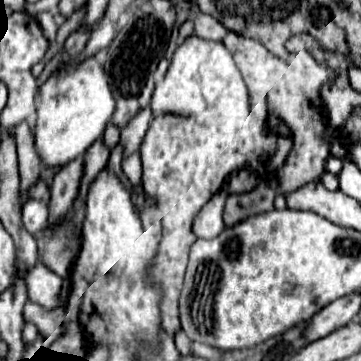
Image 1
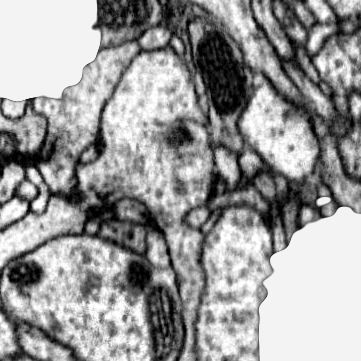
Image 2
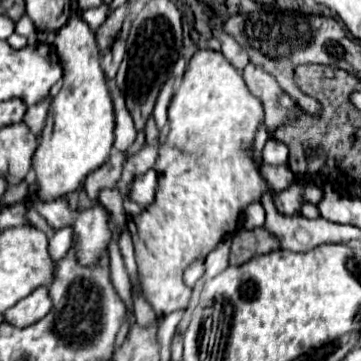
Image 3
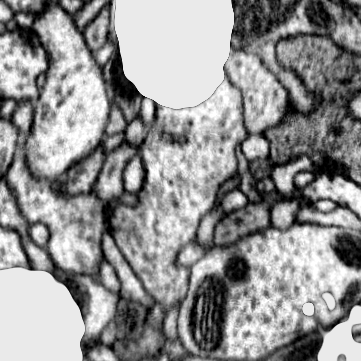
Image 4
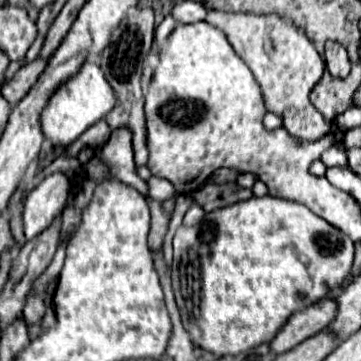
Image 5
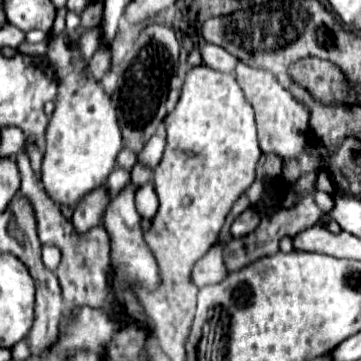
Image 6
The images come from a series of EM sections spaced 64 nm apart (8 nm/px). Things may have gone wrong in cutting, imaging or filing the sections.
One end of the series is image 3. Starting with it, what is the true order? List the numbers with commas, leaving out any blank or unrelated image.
3, 4, 6, 1, 2, 5

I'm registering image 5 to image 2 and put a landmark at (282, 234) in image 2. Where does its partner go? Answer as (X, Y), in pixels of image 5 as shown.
(70, 207)

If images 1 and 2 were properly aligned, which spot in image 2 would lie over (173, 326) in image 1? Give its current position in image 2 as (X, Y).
(192, 356)

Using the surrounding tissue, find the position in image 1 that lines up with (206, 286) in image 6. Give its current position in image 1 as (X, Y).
(201, 240)

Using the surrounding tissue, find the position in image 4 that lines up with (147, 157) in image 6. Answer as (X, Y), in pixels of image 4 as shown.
(136, 130)

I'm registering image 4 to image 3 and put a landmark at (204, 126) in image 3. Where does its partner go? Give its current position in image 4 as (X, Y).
(188, 118)

